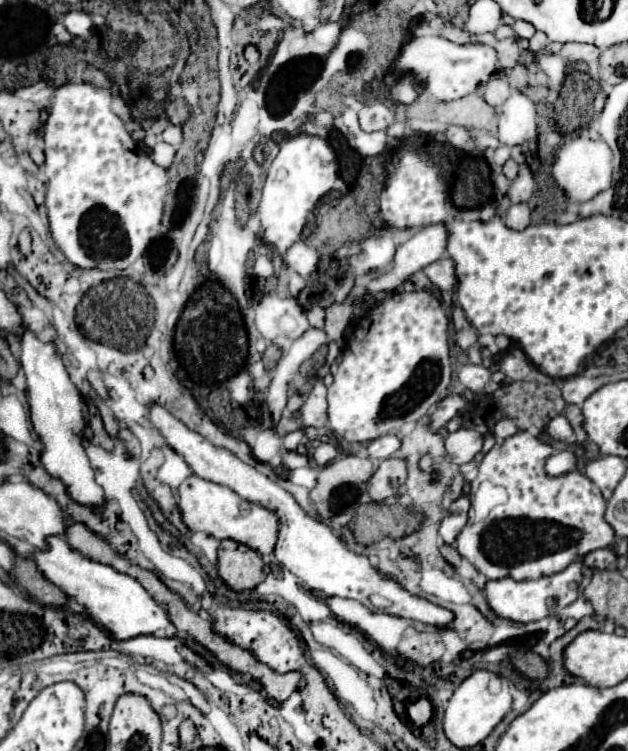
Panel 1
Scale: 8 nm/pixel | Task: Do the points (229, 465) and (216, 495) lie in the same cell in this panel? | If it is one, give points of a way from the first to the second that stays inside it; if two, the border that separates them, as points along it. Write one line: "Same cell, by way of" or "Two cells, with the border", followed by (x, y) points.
Two cells, with the border (195, 474), (203, 478), (203, 480), (226, 486), (233, 490), (233, 492), (236, 492), (241, 498), (256, 503)

